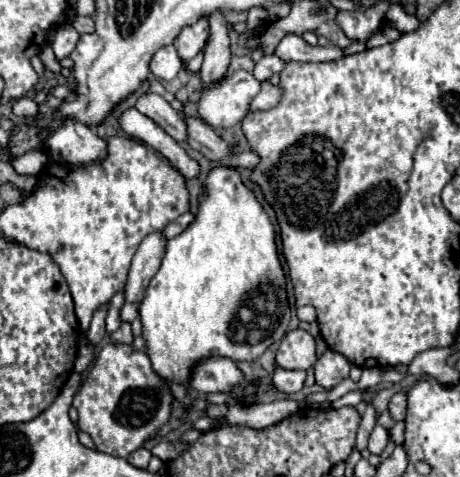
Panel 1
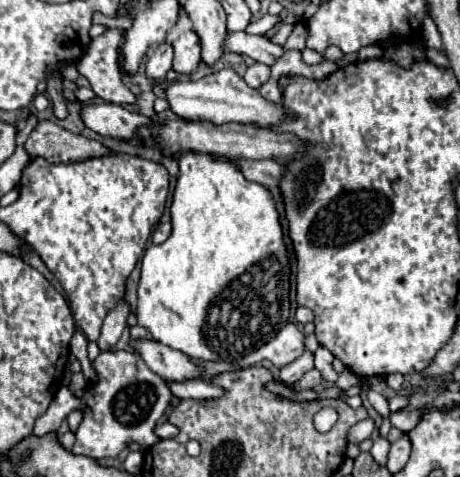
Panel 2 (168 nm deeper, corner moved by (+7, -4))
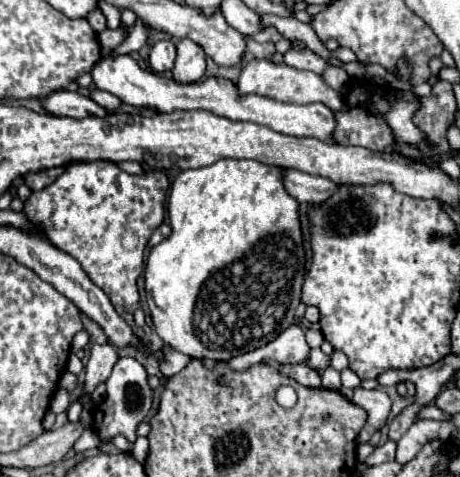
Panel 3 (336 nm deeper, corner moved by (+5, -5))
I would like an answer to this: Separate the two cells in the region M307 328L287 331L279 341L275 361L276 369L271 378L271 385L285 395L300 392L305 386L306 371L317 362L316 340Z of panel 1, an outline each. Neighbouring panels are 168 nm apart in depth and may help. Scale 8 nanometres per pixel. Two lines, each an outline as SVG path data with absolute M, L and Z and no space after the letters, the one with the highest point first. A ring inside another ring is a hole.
M307 328L287 331L279 341L275 361L277 367L284 370L303 370L313 368L317 362L316 340L308 333Z
M276 367L271 378L271 385L285 395L295 394L305 386L306 376L306 371L303 370L284 370L284 368Z

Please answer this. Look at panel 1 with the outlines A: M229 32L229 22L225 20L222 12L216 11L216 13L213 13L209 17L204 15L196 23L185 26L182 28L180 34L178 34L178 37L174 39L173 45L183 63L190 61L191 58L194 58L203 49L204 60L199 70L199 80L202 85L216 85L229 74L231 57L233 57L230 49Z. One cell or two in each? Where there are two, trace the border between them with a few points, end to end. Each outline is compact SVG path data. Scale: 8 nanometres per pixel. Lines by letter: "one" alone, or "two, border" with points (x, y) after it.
A: two, border (209, 17), (209, 36), (204, 49)

